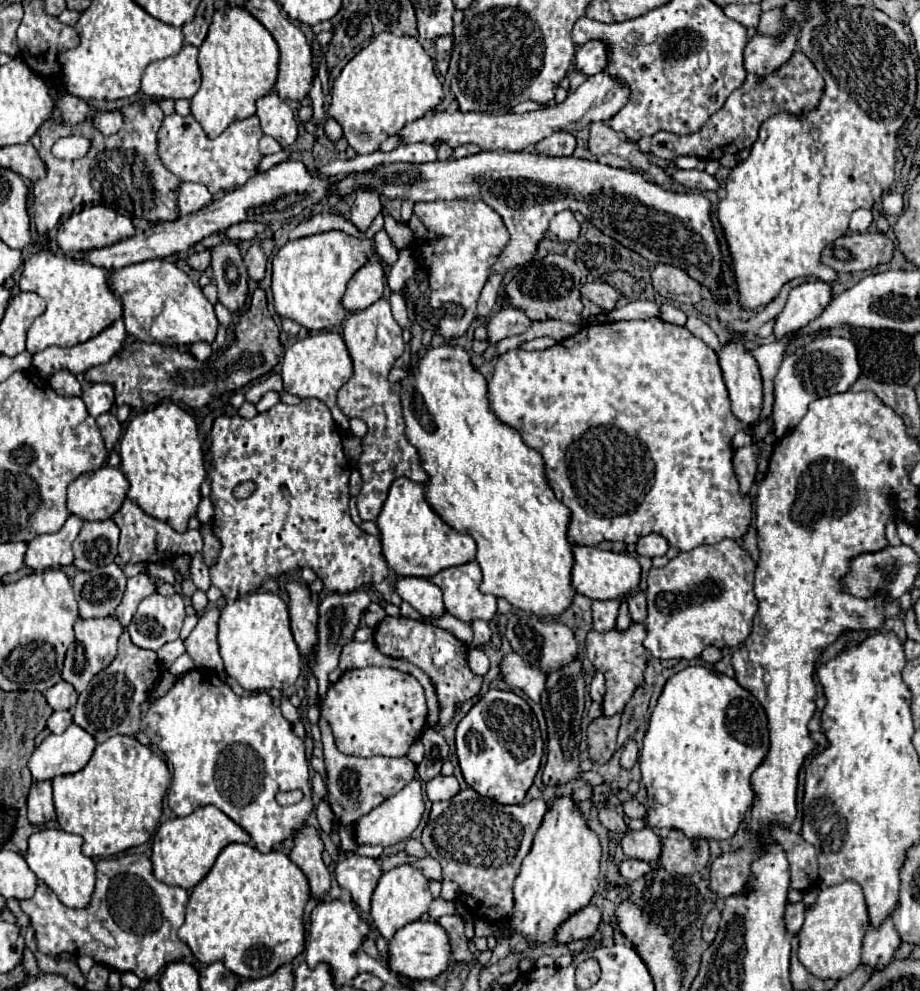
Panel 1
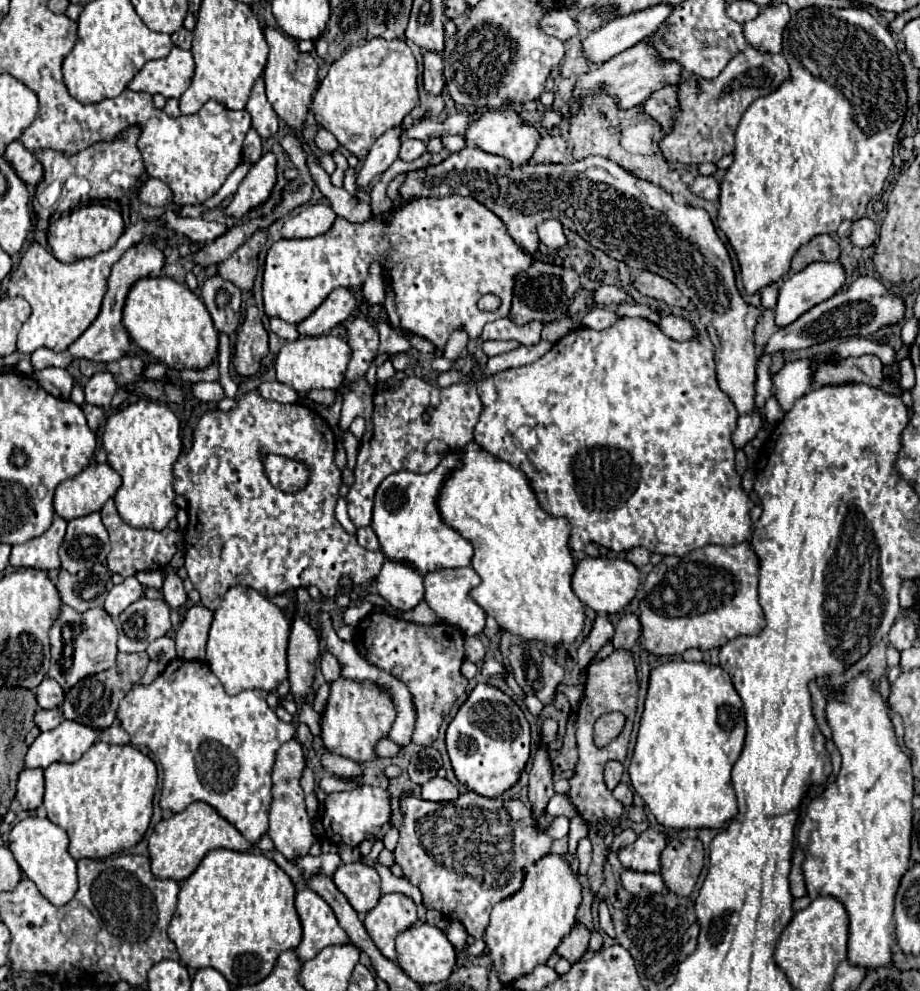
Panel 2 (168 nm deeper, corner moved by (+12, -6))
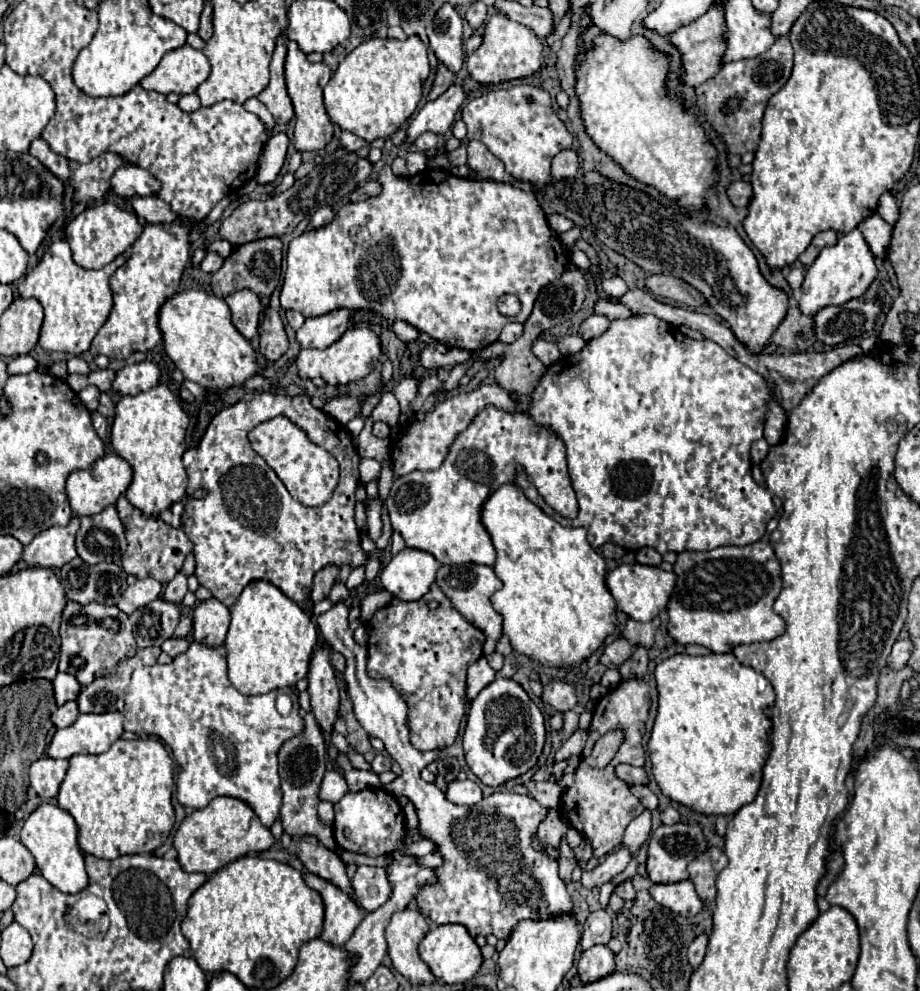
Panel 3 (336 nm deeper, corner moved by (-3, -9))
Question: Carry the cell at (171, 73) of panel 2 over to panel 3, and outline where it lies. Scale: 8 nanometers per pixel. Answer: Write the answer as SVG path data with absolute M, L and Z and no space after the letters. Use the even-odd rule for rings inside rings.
M182 46L168 52L156 70L146 76L140 86L144 90L156 90L160 94L176 92L178 96L192 94L210 76L210 62L202 50Z

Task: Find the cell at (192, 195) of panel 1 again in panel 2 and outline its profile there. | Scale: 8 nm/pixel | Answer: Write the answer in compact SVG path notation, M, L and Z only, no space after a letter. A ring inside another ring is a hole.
M147 179L141 183L141 187L135 191L135 197L139 203L147 203L151 207L167 207L171 205L171 191L167 185L159 179Z

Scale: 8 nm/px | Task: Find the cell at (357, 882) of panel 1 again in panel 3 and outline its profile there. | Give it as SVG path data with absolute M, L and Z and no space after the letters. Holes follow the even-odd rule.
M358 866L352 886L358 894L360 906L366 912L378 910L382 904L388 902L392 894L392 882L388 880L388 872L378 866Z

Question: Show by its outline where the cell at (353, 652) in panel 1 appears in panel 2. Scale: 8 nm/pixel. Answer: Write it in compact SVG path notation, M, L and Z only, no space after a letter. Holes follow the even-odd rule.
M329 651L323 653L319 667L321 667L321 673L323 673L323 677L325 677L327 683L333 683L341 675L341 665L339 665L337 657L333 657Z

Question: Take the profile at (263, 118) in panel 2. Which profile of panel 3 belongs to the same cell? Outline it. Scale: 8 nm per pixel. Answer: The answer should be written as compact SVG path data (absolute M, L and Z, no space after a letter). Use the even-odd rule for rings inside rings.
M280 36L270 63L270 84L258 96L258 100L274 116L276 124L286 124L294 118L292 102L286 94L286 84L284 84L284 58L286 58L286 44L284 44L284 36Z

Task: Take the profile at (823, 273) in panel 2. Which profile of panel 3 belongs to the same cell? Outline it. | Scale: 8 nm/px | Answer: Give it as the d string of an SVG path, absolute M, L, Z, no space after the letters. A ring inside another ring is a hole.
M856 228L844 236L838 238L836 246L828 246L820 252L820 256L814 260L814 264L806 270L804 282L802 282L802 298L798 302L798 308L802 314L812 316L818 310L832 306L832 304L846 304L852 298L860 298L866 288L876 278L878 270L874 264L874 256L862 236L862 232Z

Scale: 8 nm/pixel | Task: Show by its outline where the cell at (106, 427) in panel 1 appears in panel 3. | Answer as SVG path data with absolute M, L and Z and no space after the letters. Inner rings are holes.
M100 394L98 412L100 412L102 416L106 416L106 418L114 418L114 410L116 410L116 406L114 406L112 396L110 396L110 394Z

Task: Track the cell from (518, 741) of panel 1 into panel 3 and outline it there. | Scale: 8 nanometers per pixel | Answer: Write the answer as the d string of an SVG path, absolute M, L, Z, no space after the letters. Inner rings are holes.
M508 678L490 682L470 704L464 730L466 764L482 784L498 788L536 766L544 746L544 718L520 684Z

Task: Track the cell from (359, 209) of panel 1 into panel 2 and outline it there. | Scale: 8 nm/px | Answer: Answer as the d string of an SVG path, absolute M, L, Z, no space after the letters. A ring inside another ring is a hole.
M405 125L393 127L389 131L385 131L371 147L365 165L361 169L361 173L357 175L357 187L359 189L367 189L369 183L379 177L395 159L401 147L401 135L405 133Z

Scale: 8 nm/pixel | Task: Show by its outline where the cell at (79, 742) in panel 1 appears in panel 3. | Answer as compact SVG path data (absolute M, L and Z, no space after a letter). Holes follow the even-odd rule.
M120 712L80 714L72 726L54 734L46 756L68 760L76 754L102 754L122 736L122 722Z

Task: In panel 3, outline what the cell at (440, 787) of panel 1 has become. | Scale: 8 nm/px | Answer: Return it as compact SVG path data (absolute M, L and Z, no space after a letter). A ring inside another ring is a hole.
M454 780L448 784L446 798L454 804L472 806L472 804L478 804L482 800L482 792L480 792L480 786L472 780Z

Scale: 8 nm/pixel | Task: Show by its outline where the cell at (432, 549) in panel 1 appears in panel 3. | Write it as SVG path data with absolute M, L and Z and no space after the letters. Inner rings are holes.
M484 408L480 416L456 438L448 458L434 472L414 470L394 480L386 508L392 530L400 532L408 548L432 554L442 566L448 564L484 564L492 566L496 552L486 528L480 522L480 504L504 482L514 482L516 466L522 466L540 496L564 518L578 512L576 494L572 490L564 444L548 428L532 424L528 416L508 416L498 408Z

